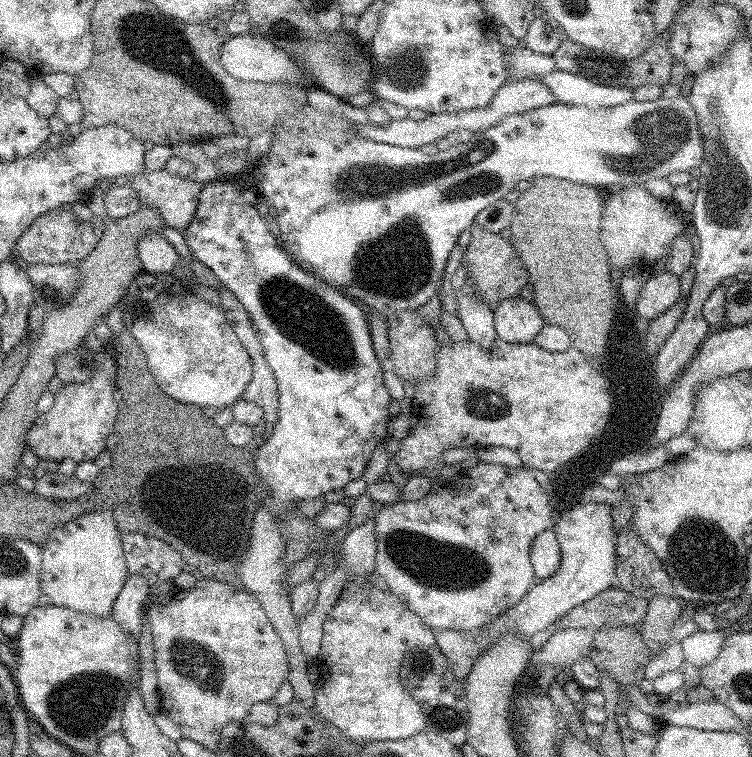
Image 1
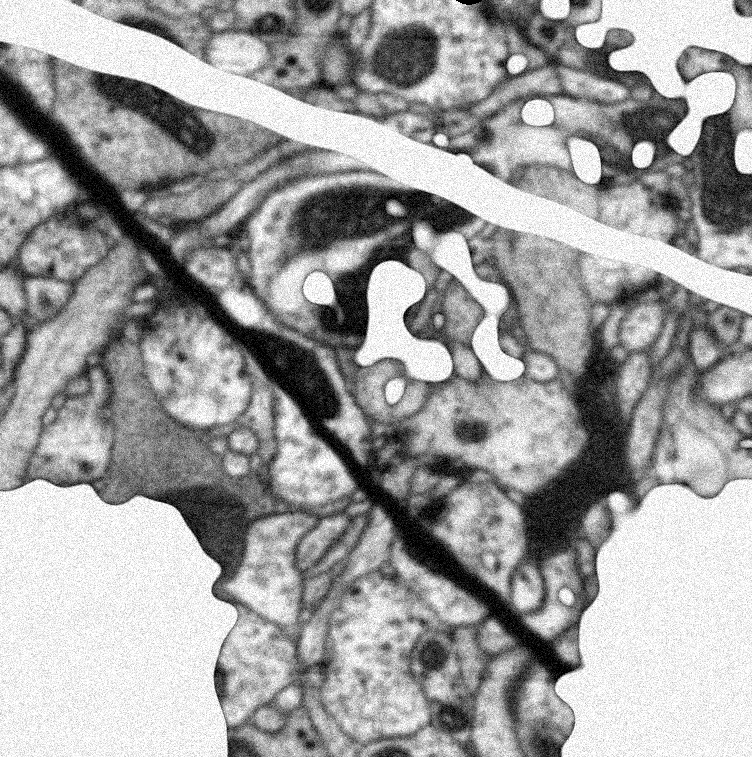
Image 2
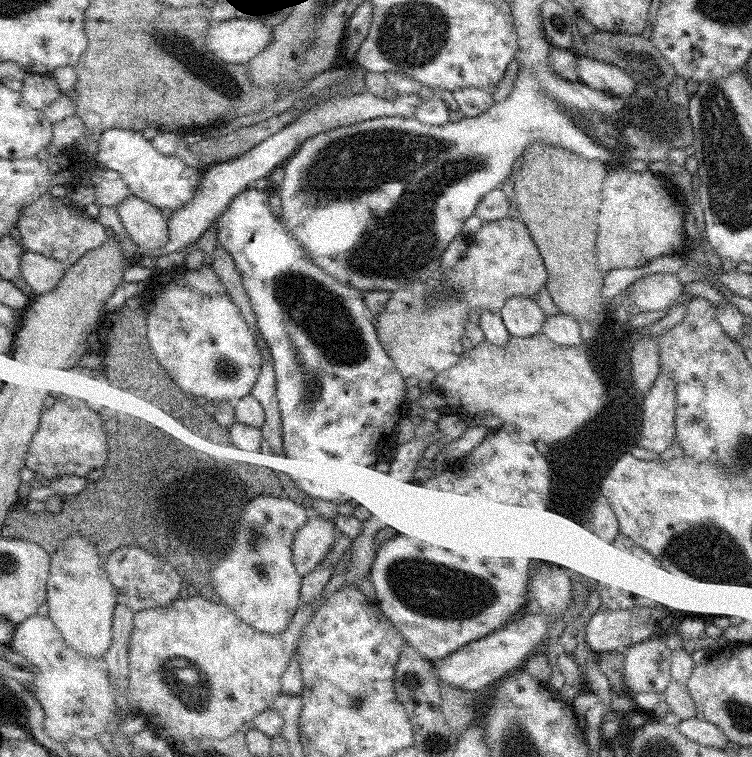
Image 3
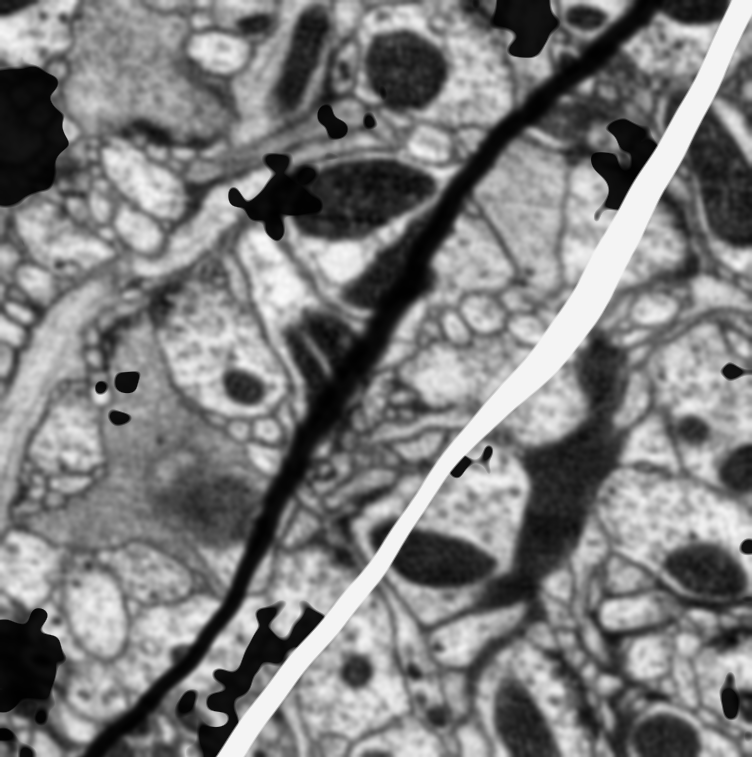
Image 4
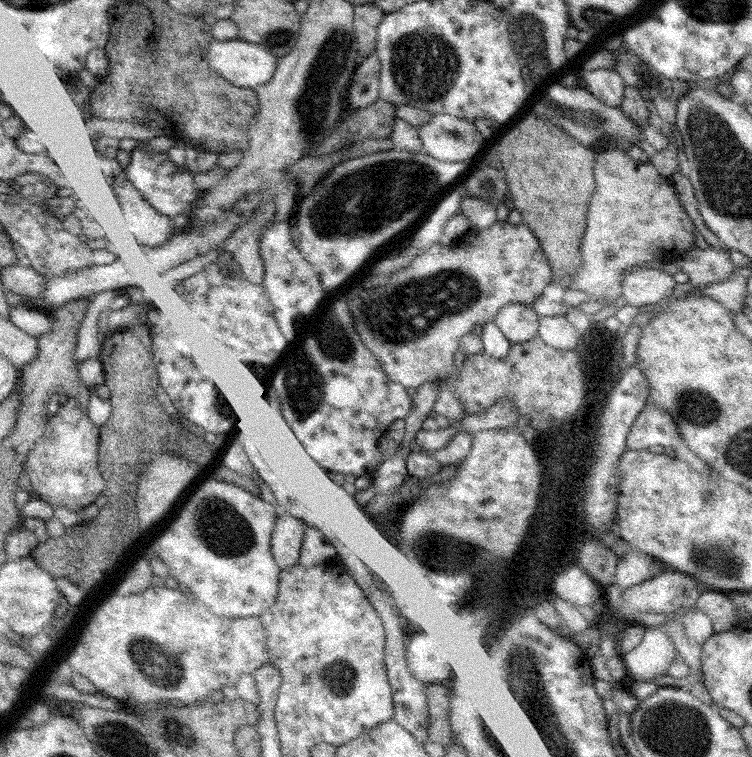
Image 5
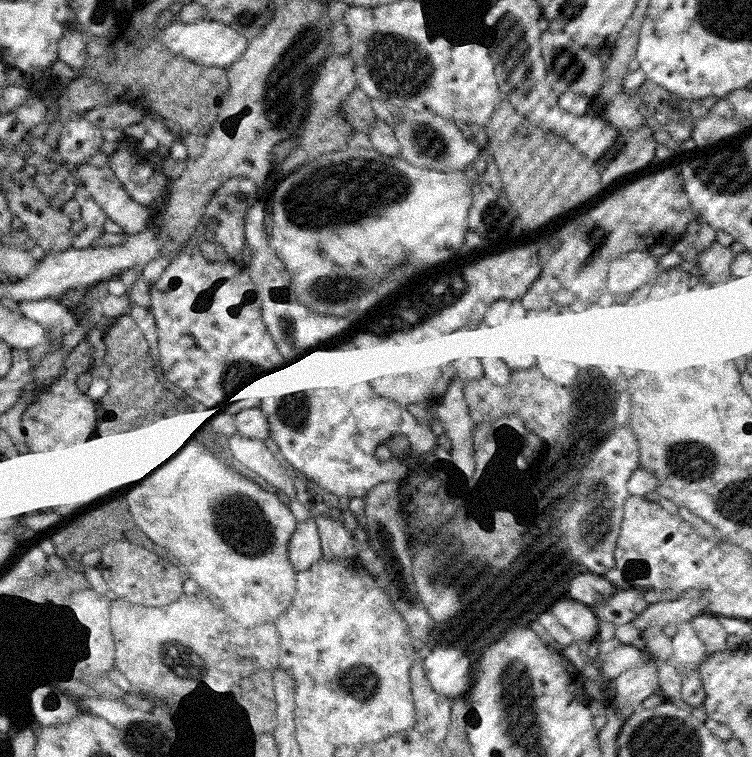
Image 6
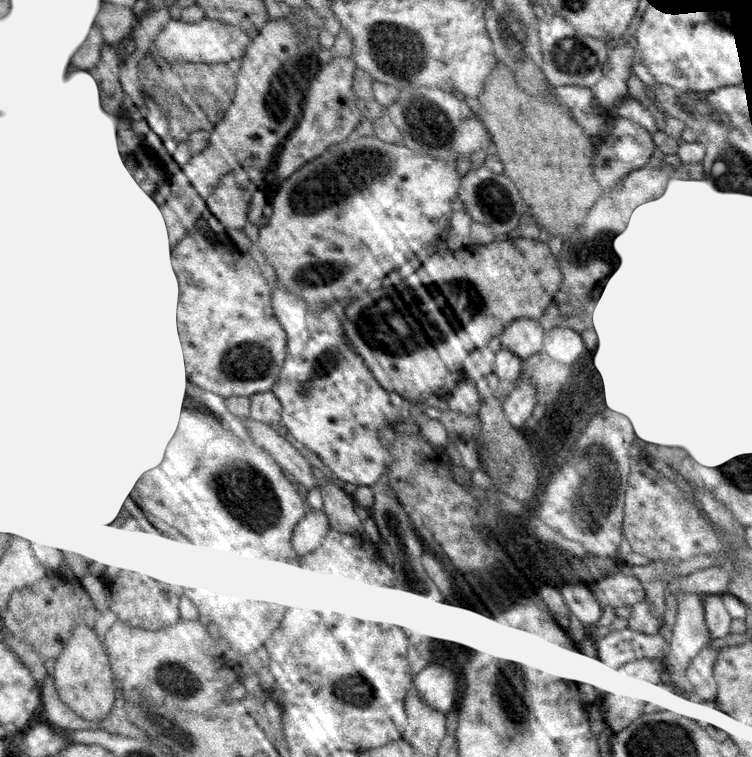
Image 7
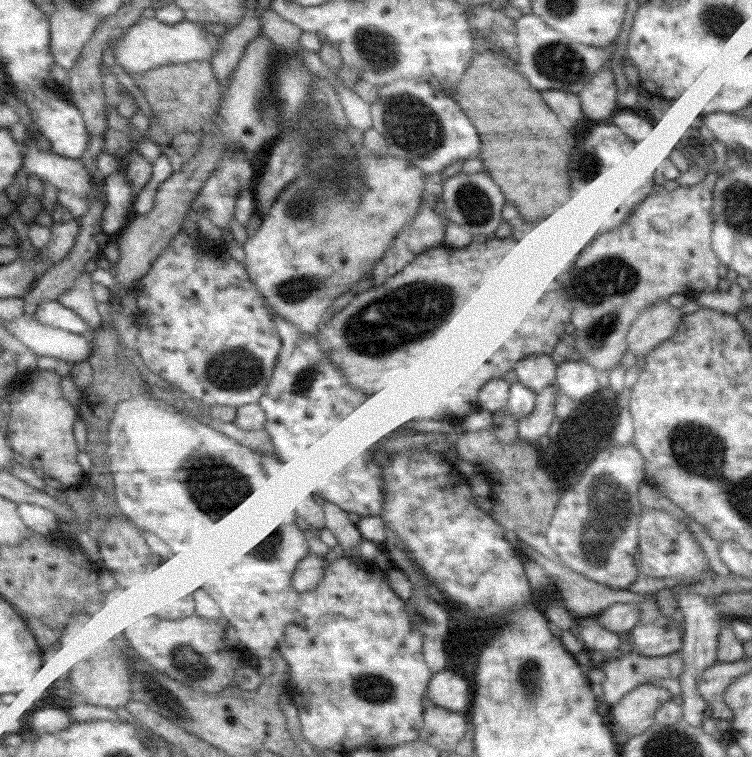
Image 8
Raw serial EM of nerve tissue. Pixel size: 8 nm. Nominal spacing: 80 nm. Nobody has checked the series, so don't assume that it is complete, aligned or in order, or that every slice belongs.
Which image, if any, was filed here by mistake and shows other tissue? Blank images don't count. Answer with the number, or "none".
none

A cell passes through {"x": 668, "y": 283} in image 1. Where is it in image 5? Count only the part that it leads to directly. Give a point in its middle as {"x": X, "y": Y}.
{"x": 644, "y": 287}

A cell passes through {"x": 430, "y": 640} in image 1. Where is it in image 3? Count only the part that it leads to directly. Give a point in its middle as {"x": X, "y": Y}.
{"x": 193, "y": 672}

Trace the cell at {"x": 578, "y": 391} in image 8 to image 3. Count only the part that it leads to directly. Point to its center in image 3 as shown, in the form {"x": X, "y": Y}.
{"x": 562, "y": 329}

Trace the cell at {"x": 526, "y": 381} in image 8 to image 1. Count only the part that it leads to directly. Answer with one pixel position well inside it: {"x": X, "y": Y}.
{"x": 516, "y": 321}

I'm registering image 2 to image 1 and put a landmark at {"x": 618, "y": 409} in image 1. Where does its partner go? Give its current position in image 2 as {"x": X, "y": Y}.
{"x": 598, "y": 444}

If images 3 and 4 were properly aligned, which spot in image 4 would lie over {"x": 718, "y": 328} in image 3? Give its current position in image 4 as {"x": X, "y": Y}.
{"x": 720, "y": 342}

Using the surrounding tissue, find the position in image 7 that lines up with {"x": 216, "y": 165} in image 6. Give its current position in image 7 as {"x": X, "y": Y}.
{"x": 220, "y": 159}

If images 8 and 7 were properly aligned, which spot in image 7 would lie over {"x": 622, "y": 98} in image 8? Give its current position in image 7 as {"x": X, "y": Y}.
{"x": 636, "y": 92}

